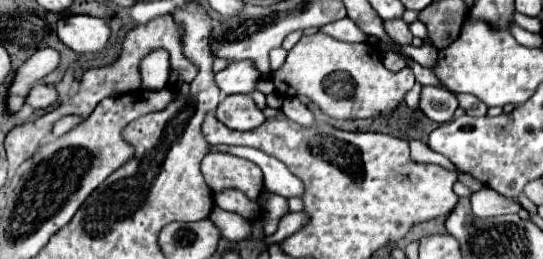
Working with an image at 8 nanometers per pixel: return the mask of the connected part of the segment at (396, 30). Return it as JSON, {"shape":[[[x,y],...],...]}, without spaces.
{"shape":[[[391,19],[391,21],[383,21],[383,27],[385,27],[385,33],[399,45],[409,45],[413,35],[407,27],[407,23],[403,19]]]}

